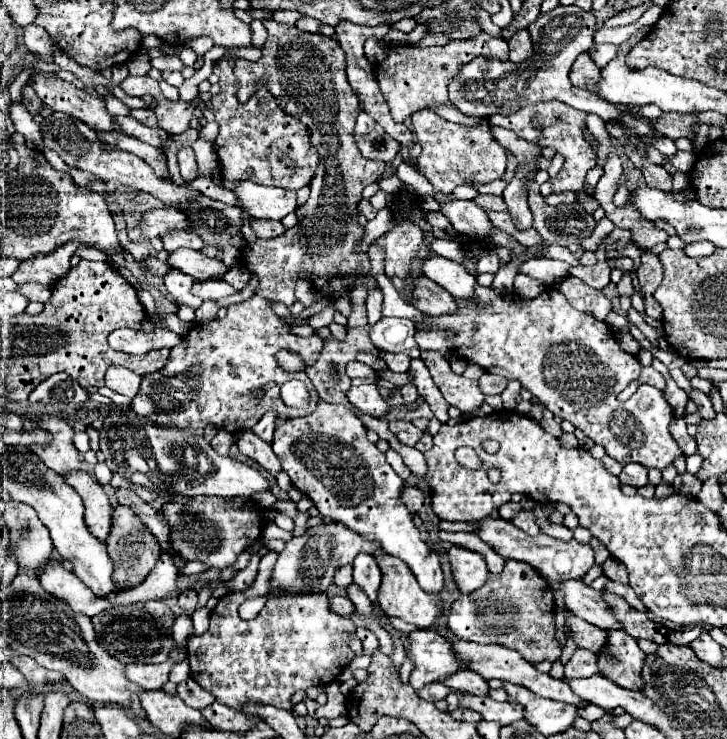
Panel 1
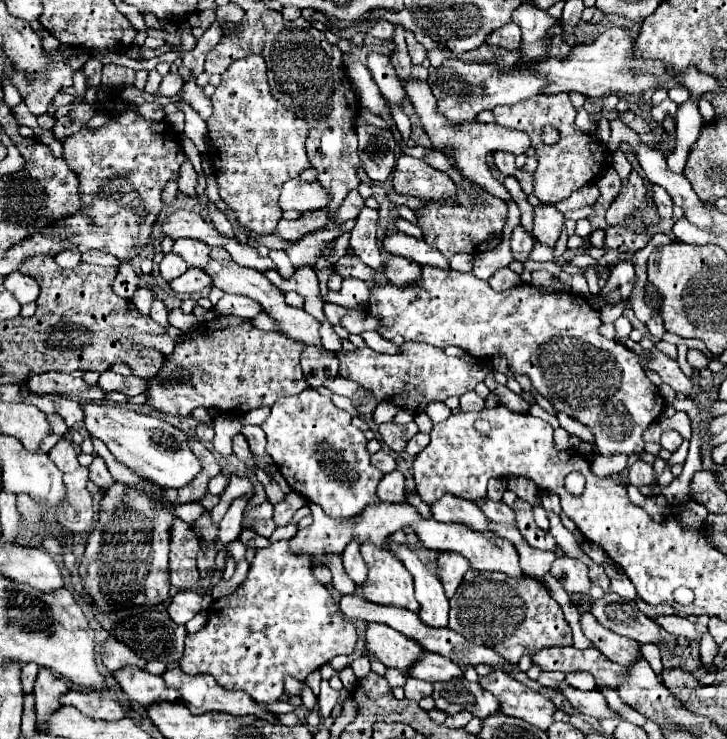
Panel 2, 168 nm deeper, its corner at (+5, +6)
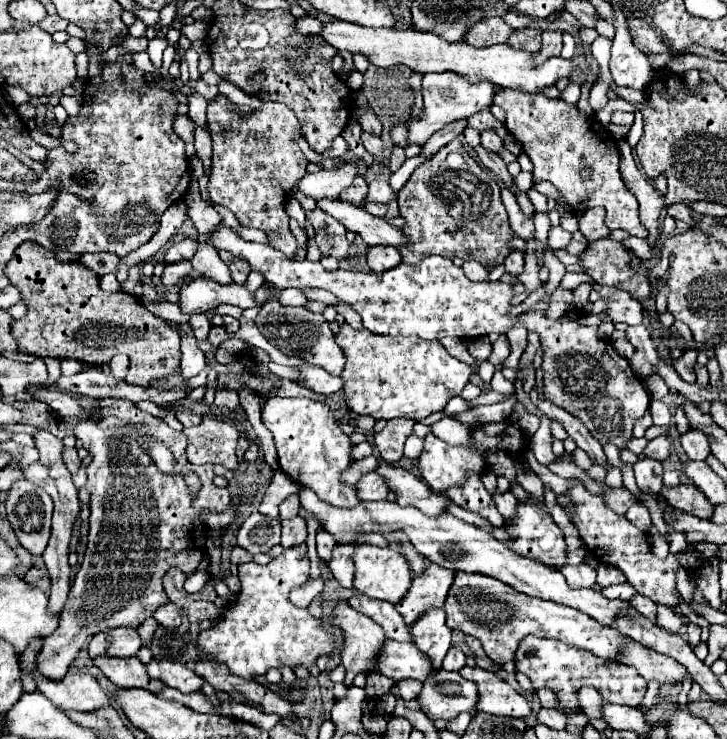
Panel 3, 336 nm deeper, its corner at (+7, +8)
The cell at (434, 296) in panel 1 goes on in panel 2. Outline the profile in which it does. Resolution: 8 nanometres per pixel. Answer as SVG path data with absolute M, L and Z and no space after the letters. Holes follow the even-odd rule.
M390 257L386 263L386 277L396 287L416 285L420 281L420 275L422 275L420 265L414 261L406 261L402 257Z

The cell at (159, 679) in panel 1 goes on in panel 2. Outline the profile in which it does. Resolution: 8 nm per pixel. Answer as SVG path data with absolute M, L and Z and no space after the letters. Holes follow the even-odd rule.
M108 639L104 643L102 663L112 673L116 673L118 669L122 669L126 665L134 665L134 667L140 667L140 669L146 667L146 661L142 661L142 657L138 657L136 653L130 653L130 649L126 649L126 645L122 645L122 643L114 641L114 639Z

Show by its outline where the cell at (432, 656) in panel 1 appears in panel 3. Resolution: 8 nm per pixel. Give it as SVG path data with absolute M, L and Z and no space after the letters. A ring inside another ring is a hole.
M338 601L326 621L342 631L342 665L346 669L344 684L349 687L358 673L372 671L376 667L376 651L382 647L386 635L380 631L380 625L360 615L348 605L348 601Z

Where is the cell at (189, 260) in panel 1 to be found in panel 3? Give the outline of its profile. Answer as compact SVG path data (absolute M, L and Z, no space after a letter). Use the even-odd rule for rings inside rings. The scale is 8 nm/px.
M270 301L266 303L266 319L254 319L256 327L260 329L260 333L284 355L292 355L292 357L300 357L312 365L322 367L324 371L328 371L330 375L340 377L346 357L342 353L342 349L336 345L334 341L334 333L328 327L328 321L324 319L324 315L316 315L312 311L308 311L306 307L282 307L278 301Z

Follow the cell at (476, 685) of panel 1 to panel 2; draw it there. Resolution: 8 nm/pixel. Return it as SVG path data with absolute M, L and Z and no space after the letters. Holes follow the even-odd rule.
M426 653L422 661L418 661L418 667L414 667L412 677L422 679L422 681L450 681L450 679L460 679L464 677L464 671L460 665L446 657L438 657L436 653Z

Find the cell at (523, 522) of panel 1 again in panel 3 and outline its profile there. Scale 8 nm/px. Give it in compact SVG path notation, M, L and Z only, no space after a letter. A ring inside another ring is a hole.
M468 473L468 479L460 487L448 487L448 491L444 491L444 495L452 503L456 503L458 507L472 511L472 513L478 513L492 527L502 527L504 519L496 511L496 505L492 503L492 495L484 489L478 473Z

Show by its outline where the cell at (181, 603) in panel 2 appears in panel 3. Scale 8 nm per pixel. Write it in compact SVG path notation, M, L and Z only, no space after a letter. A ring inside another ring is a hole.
M168 603L168 605L164 605L164 607L158 607L158 609L154 611L154 619L156 619L162 627L168 627L168 629L180 627L180 621L182 621L178 607L172 605L172 603Z

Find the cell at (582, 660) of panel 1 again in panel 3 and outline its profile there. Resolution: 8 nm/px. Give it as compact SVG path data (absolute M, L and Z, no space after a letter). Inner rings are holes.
M584 689L580 693L580 705L582 705L582 711L584 715L592 721L592 719L600 719L602 717L602 707L604 707L604 699L598 691L592 691L592 689Z

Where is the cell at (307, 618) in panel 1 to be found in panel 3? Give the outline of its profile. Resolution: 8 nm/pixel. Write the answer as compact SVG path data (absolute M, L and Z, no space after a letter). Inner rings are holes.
M298 545L292 549L284 549L282 555L278 555L274 561L268 565L256 565L256 563L242 563L238 565L238 577L242 581L242 589L238 595L236 603L230 603L222 619L212 627L200 633L200 647L202 651L210 653L216 661L226 663L228 669L244 679L256 679L256 675L266 675L270 667L280 667L280 665L304 665L310 667L318 659L318 655L328 655L330 651L336 649L336 637L326 629L324 619L314 619L308 609L298 609L288 601L288 593L294 587L300 587L308 581L310 573L310 559L306 553L306 545Z

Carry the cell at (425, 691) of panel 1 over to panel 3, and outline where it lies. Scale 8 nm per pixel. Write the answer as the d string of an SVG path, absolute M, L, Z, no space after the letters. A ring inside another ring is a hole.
M402 679L396 683L398 685L398 695L404 699L404 701L412 701L420 695L420 687L422 683L416 681L416 679Z

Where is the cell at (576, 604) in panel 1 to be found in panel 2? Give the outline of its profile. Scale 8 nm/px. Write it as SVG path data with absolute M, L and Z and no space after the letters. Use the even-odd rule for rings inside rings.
M606 593L602 599L592 599L590 613L602 627L638 643L660 643L662 639L658 625L648 619L634 601L616 593Z

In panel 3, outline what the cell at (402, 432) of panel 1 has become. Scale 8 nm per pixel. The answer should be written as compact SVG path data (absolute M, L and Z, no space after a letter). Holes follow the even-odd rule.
M392 419L386 421L386 427L374 435L374 445L380 451L380 457L386 463L396 463L402 459L402 449L404 441L408 435L412 435L412 419Z

